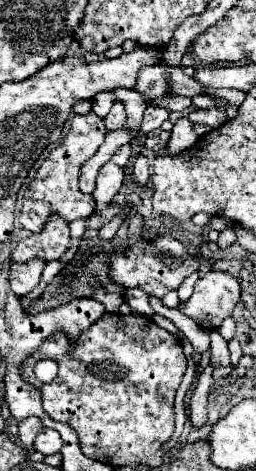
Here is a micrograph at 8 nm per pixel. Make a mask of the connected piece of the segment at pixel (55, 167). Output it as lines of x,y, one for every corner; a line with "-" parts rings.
90,112
86,116
78,116
78,114
72,116
72,128
70,128
68,136
42,162
42,166
38,168
34,180
30,182
30,186
24,194
24,206
20,212
22,228
26,228
30,232
42,230
42,226
46,224
46,218
50,218
52,212
62,214
62,218
68,218
68,222
72,222
76,218
88,218
92,214
94,198
86,196
78,190
78,176
80,176
80,168
84,166
84,162
90,160
102,146
106,132
108,130
104,128
104,120
100,116
96,116
94,112

